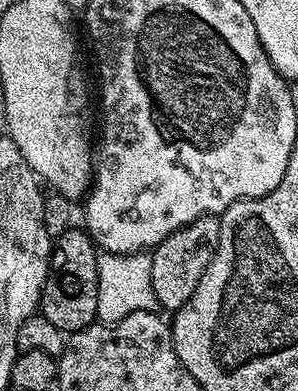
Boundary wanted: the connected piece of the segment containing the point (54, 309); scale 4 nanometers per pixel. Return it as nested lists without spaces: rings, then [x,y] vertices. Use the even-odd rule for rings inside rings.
[[[70,229],[56,236],[49,257],[49,275],[41,289],[40,314],[44,315],[47,321],[51,321],[51,325],[66,333],[92,327],[97,319],[99,251],[92,238],[84,230],[81,231]]]

